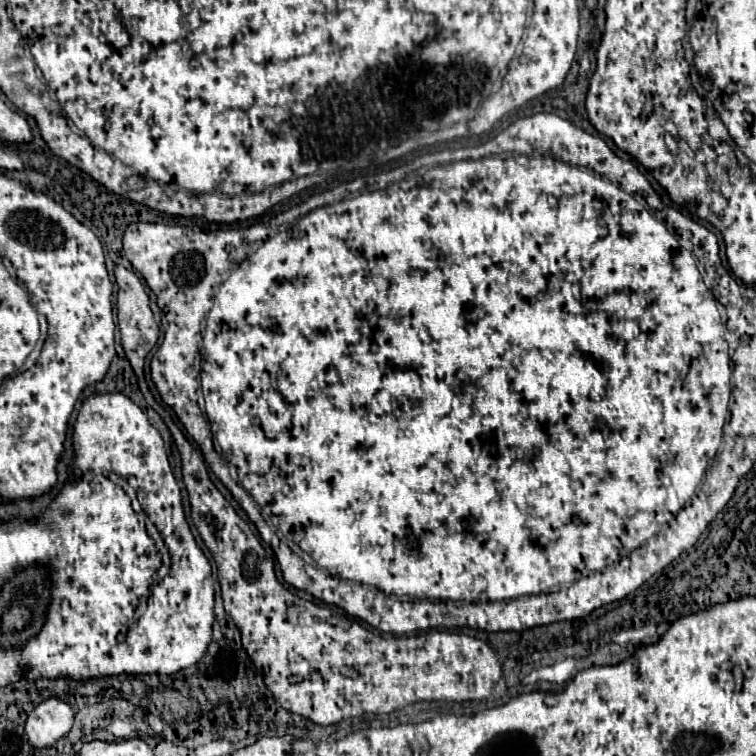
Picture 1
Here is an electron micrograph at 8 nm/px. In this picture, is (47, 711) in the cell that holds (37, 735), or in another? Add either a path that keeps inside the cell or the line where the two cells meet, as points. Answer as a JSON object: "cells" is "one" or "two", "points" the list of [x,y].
{"cells":"one","points":[[47,725]]}

